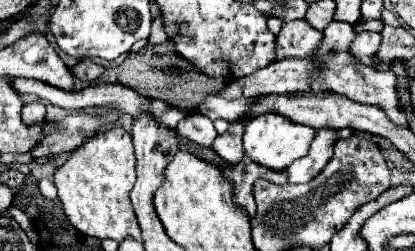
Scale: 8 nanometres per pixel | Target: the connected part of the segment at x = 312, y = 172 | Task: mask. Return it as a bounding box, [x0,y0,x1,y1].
[287,130,337,184]

